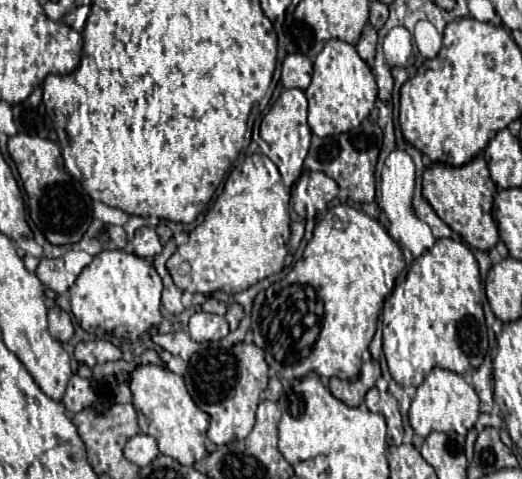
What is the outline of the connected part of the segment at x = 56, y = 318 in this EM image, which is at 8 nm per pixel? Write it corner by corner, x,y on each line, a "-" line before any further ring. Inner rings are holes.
54,307
48,311
48,327
50,327
50,335
54,339
58,339
60,343
66,343
74,335
72,321
70,321
68,313
62,311
60,307

